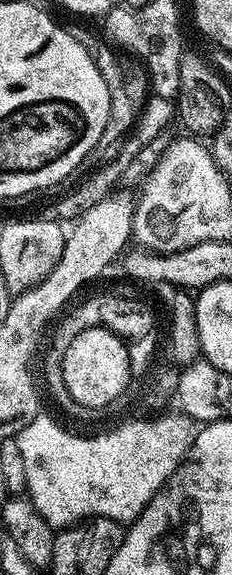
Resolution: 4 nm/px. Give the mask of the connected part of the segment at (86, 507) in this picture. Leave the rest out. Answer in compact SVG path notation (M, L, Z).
M40 413L33 422L25 425L18 433L21 457L25 457L26 494L35 507L67 507L67 519L76 524L92 517L112 519L124 525L135 522L135 518L149 505L149 501L171 474L187 458L191 442L195 440L197 424L195 420L182 413L175 415L160 414L155 418L131 419L120 427L112 429L108 435L96 439L86 439L66 431L59 423L54 423L47 413Z

